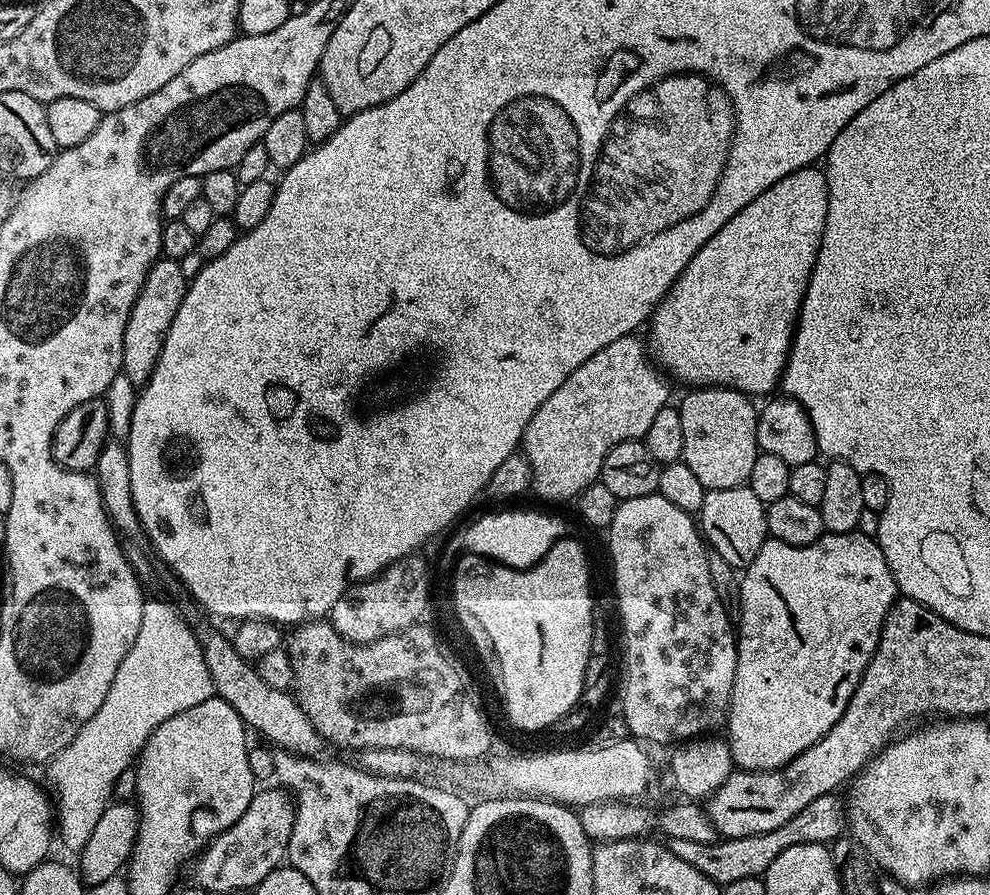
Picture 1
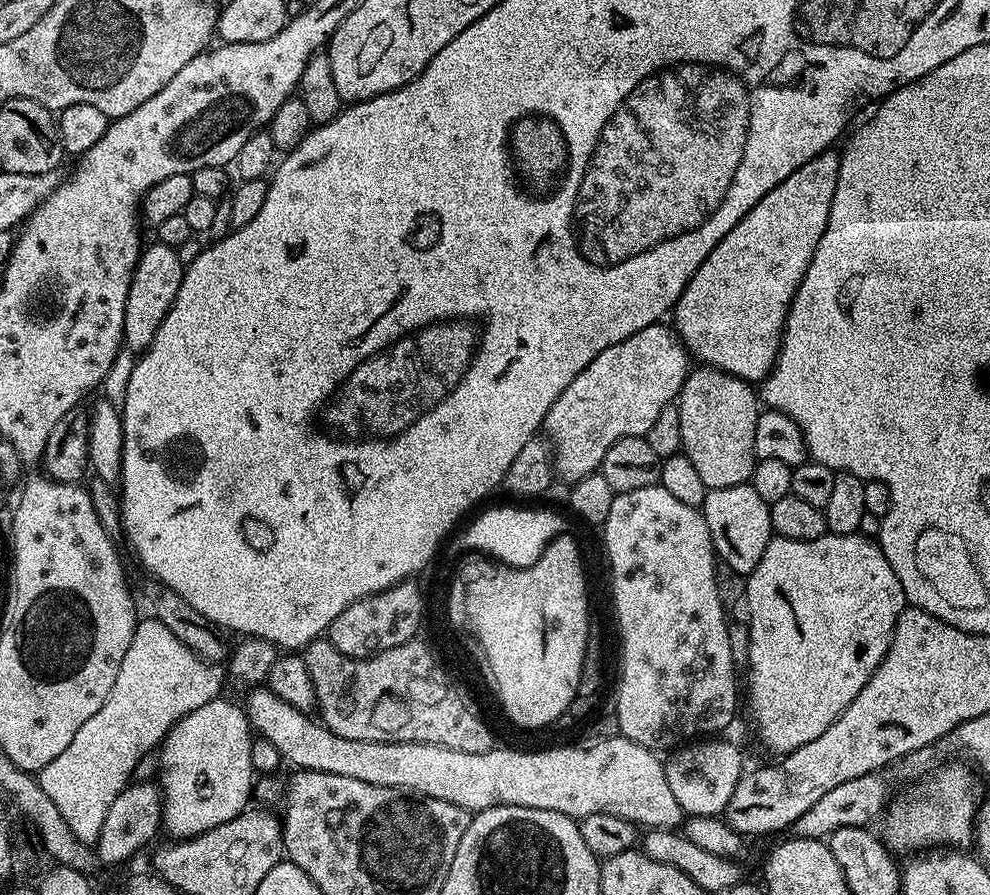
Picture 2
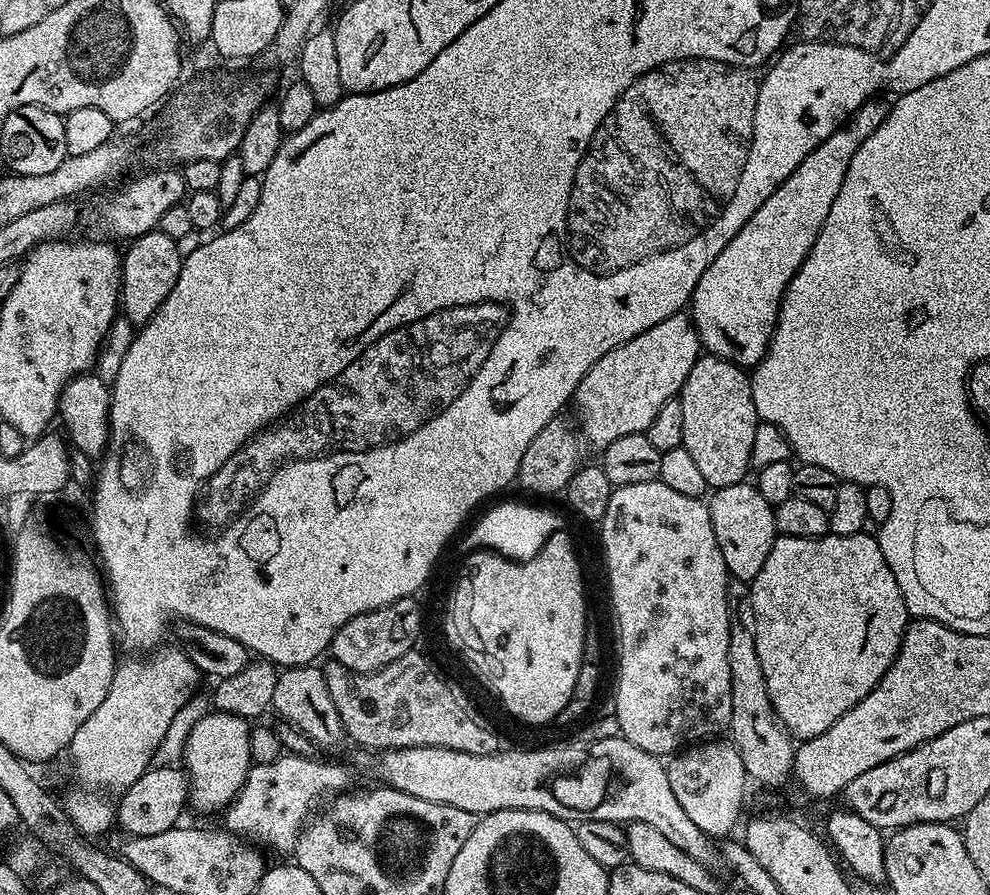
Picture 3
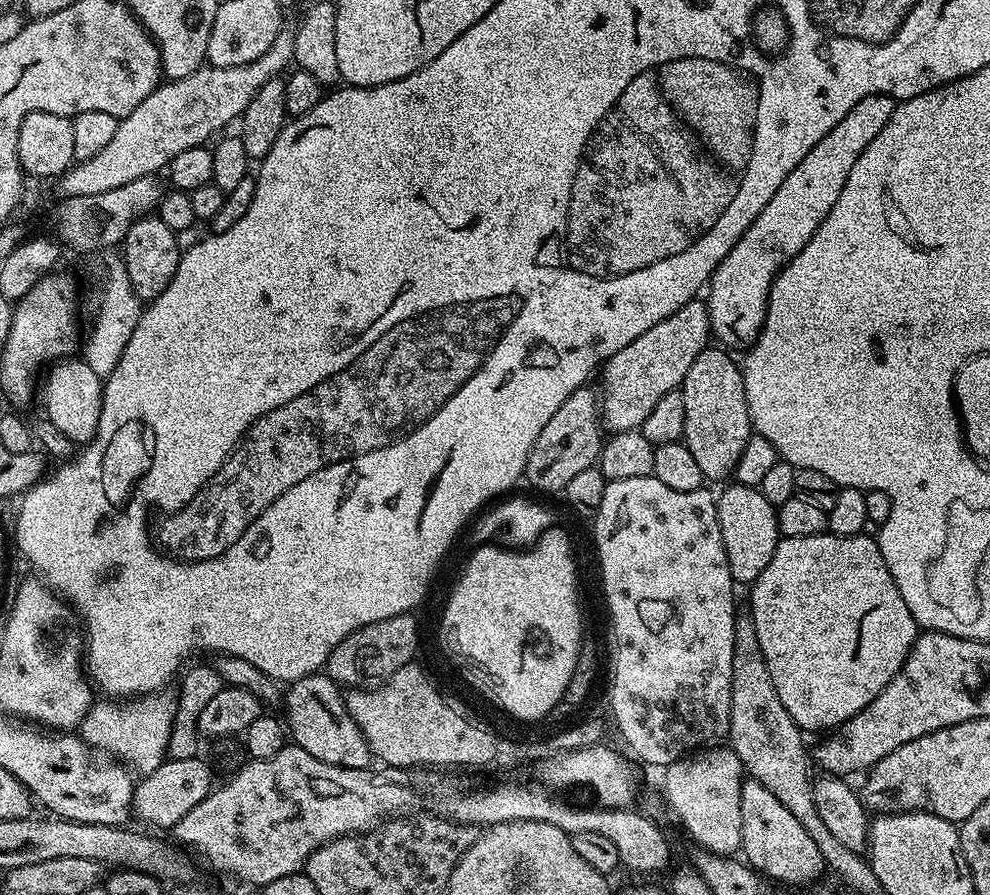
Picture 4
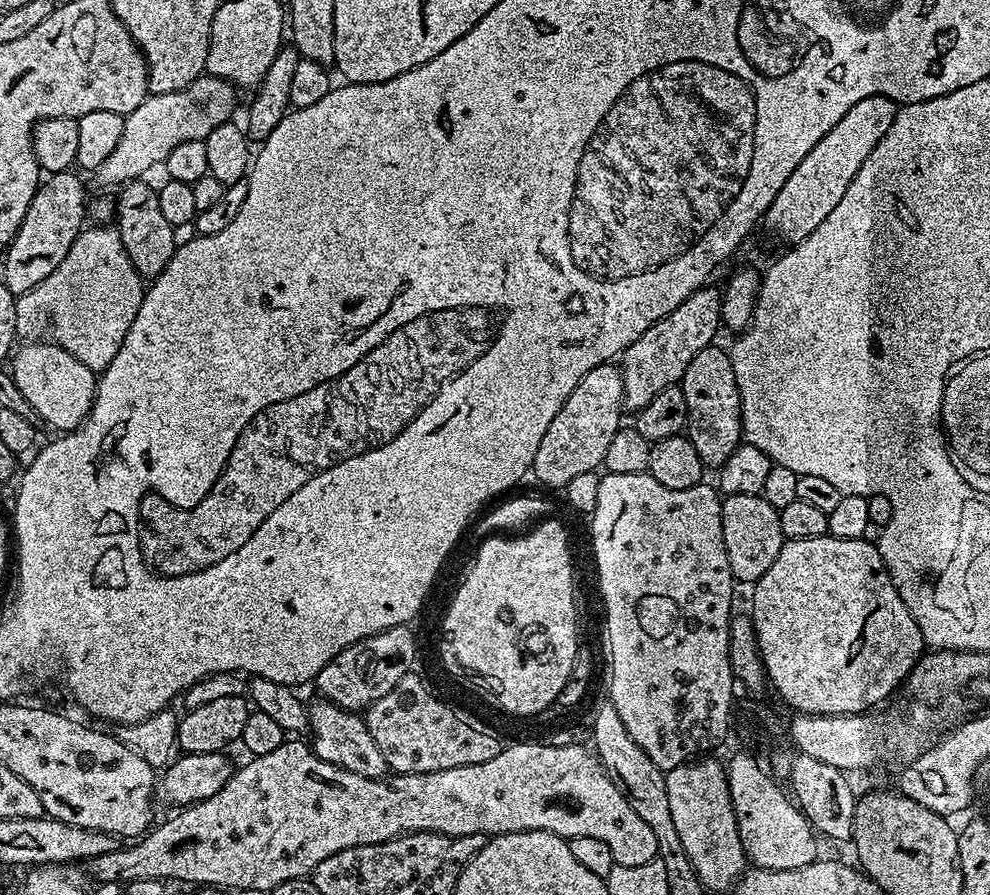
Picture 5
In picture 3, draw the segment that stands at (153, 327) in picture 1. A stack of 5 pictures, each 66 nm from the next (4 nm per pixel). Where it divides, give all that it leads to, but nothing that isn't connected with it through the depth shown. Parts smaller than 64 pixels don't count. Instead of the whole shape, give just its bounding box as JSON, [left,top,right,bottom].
[120,231,182,326]

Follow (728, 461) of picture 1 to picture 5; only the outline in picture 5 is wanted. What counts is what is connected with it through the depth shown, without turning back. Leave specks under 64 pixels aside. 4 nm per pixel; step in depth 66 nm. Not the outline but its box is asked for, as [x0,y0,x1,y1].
[679,342,742,470]

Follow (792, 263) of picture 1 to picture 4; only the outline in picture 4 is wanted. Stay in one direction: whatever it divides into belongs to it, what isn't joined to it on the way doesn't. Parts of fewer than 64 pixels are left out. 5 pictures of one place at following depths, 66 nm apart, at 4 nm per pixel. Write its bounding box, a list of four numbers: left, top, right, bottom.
[706,94,897,350]

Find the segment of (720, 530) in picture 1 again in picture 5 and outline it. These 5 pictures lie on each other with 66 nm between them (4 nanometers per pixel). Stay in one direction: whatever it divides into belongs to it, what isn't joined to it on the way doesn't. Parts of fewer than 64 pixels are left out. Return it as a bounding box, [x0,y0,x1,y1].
[722,494,785,586]

